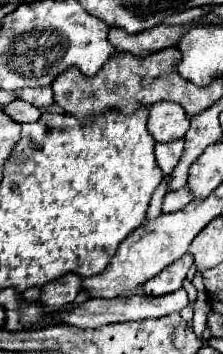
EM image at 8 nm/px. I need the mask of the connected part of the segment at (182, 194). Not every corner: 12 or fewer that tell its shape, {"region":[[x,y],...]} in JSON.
{"region":[[188,187],[168,191],[162,203],[162,213],[182,209],[192,201]]}

